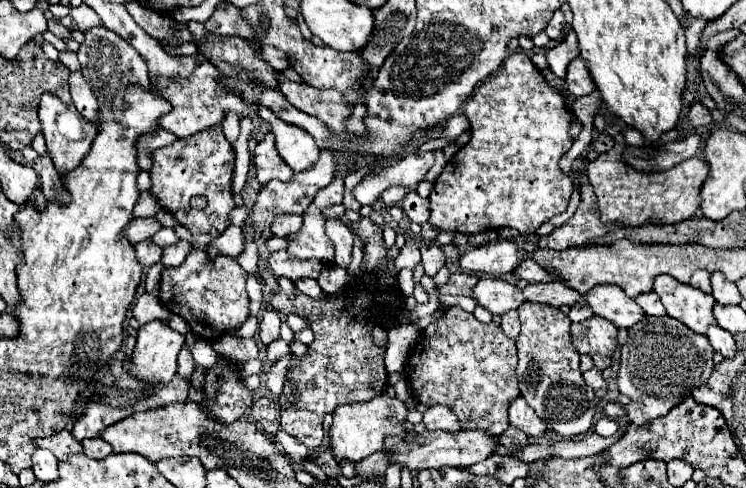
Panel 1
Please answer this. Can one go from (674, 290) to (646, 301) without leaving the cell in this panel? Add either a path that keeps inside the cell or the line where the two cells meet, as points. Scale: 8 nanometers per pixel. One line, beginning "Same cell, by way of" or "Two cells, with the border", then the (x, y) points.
Two cells, with the border (652, 291), (654, 293), (657, 293), (657, 296), (660, 297), (661, 304), (664, 304), (665, 314)

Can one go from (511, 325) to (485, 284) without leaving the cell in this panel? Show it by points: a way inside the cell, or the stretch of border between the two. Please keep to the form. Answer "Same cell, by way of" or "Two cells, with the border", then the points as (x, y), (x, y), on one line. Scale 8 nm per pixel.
Two cells, with the border (501, 316), (510, 310), (518, 310)

